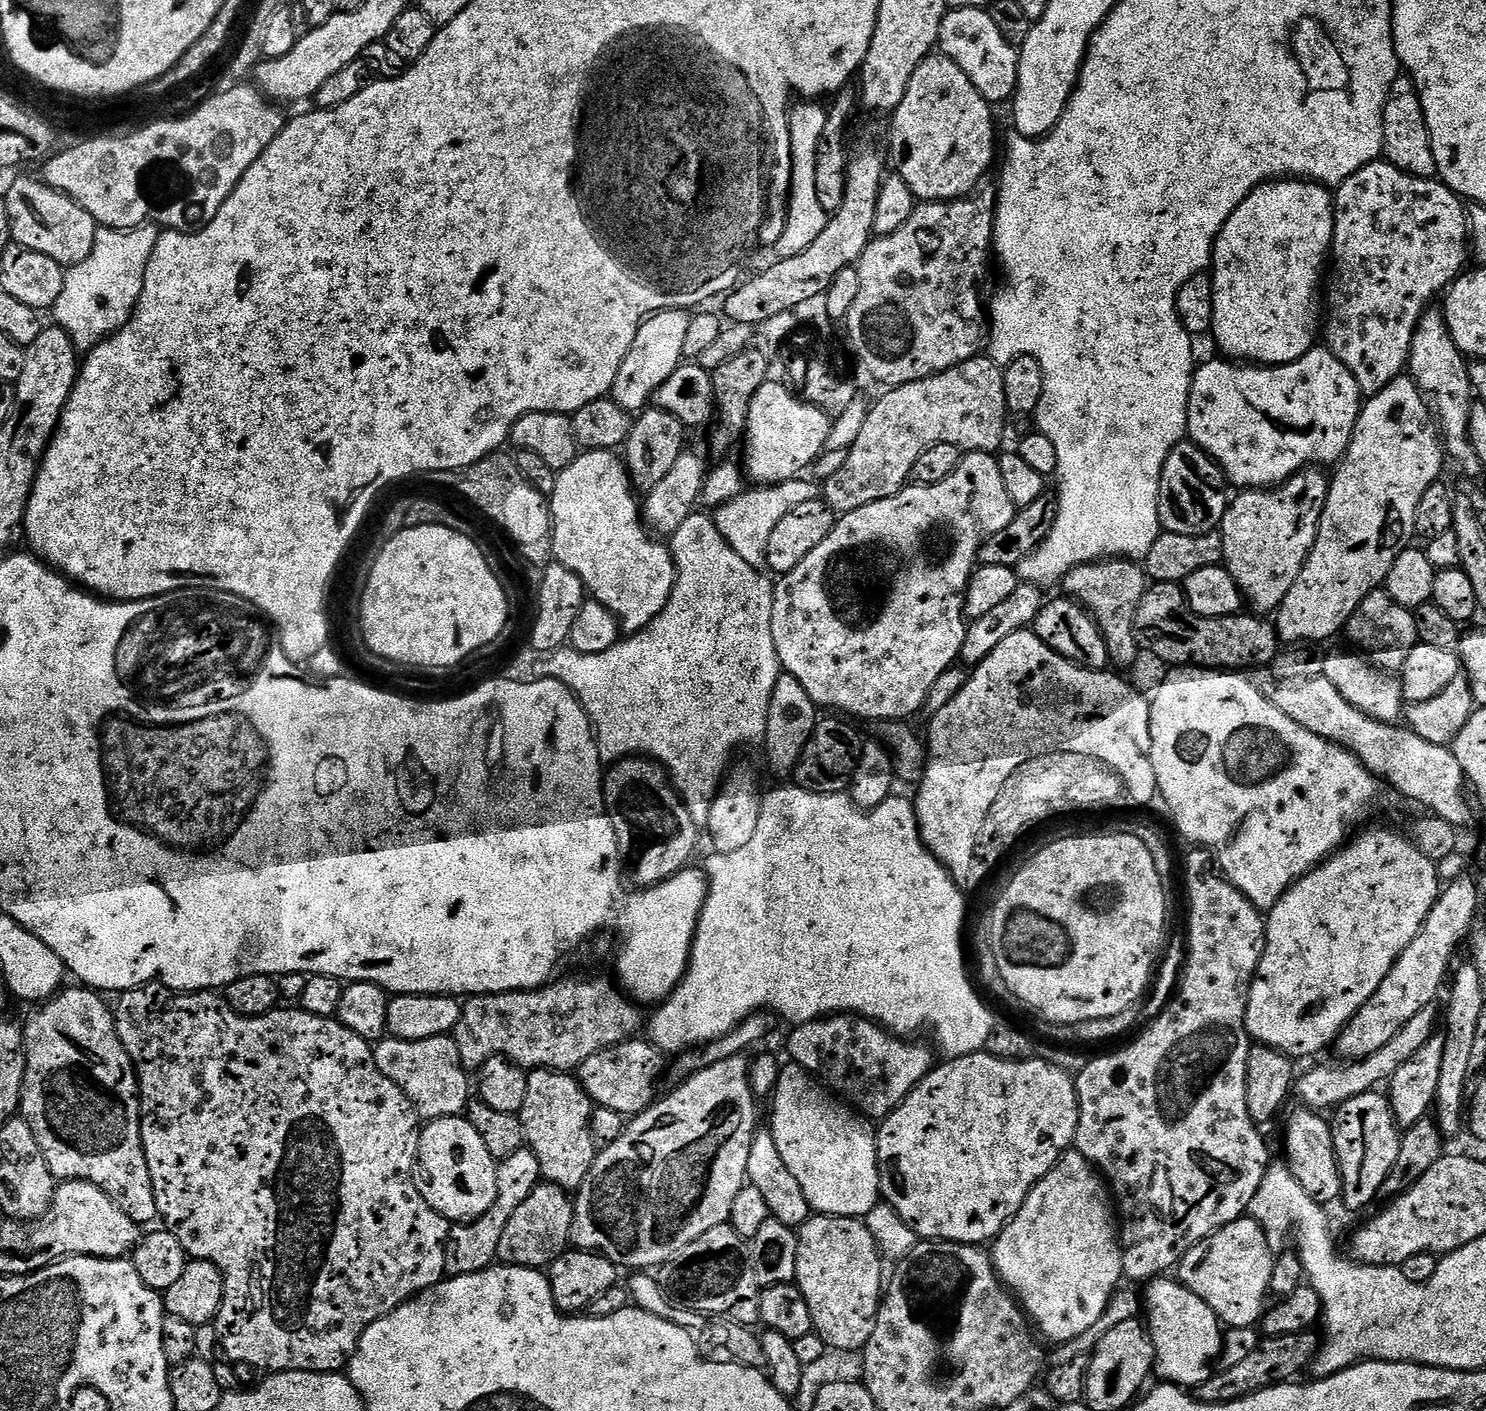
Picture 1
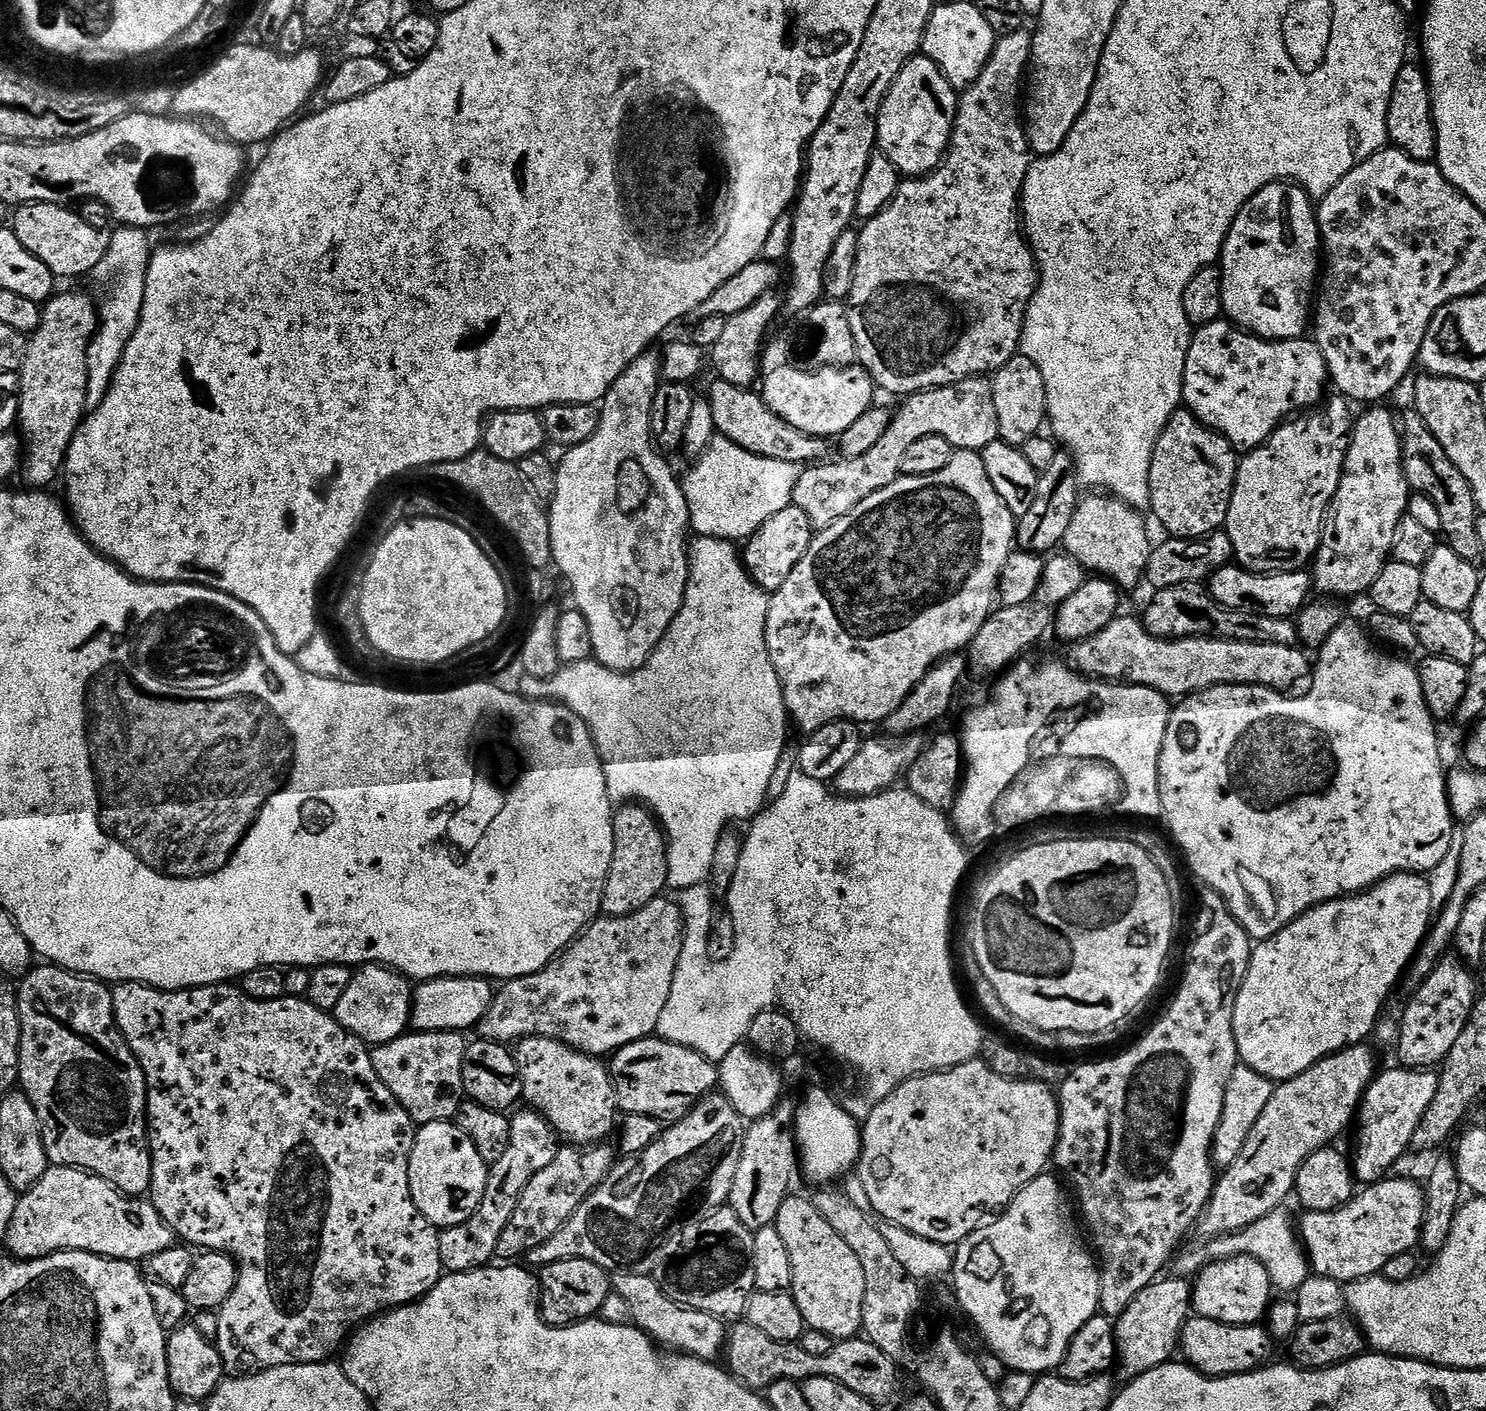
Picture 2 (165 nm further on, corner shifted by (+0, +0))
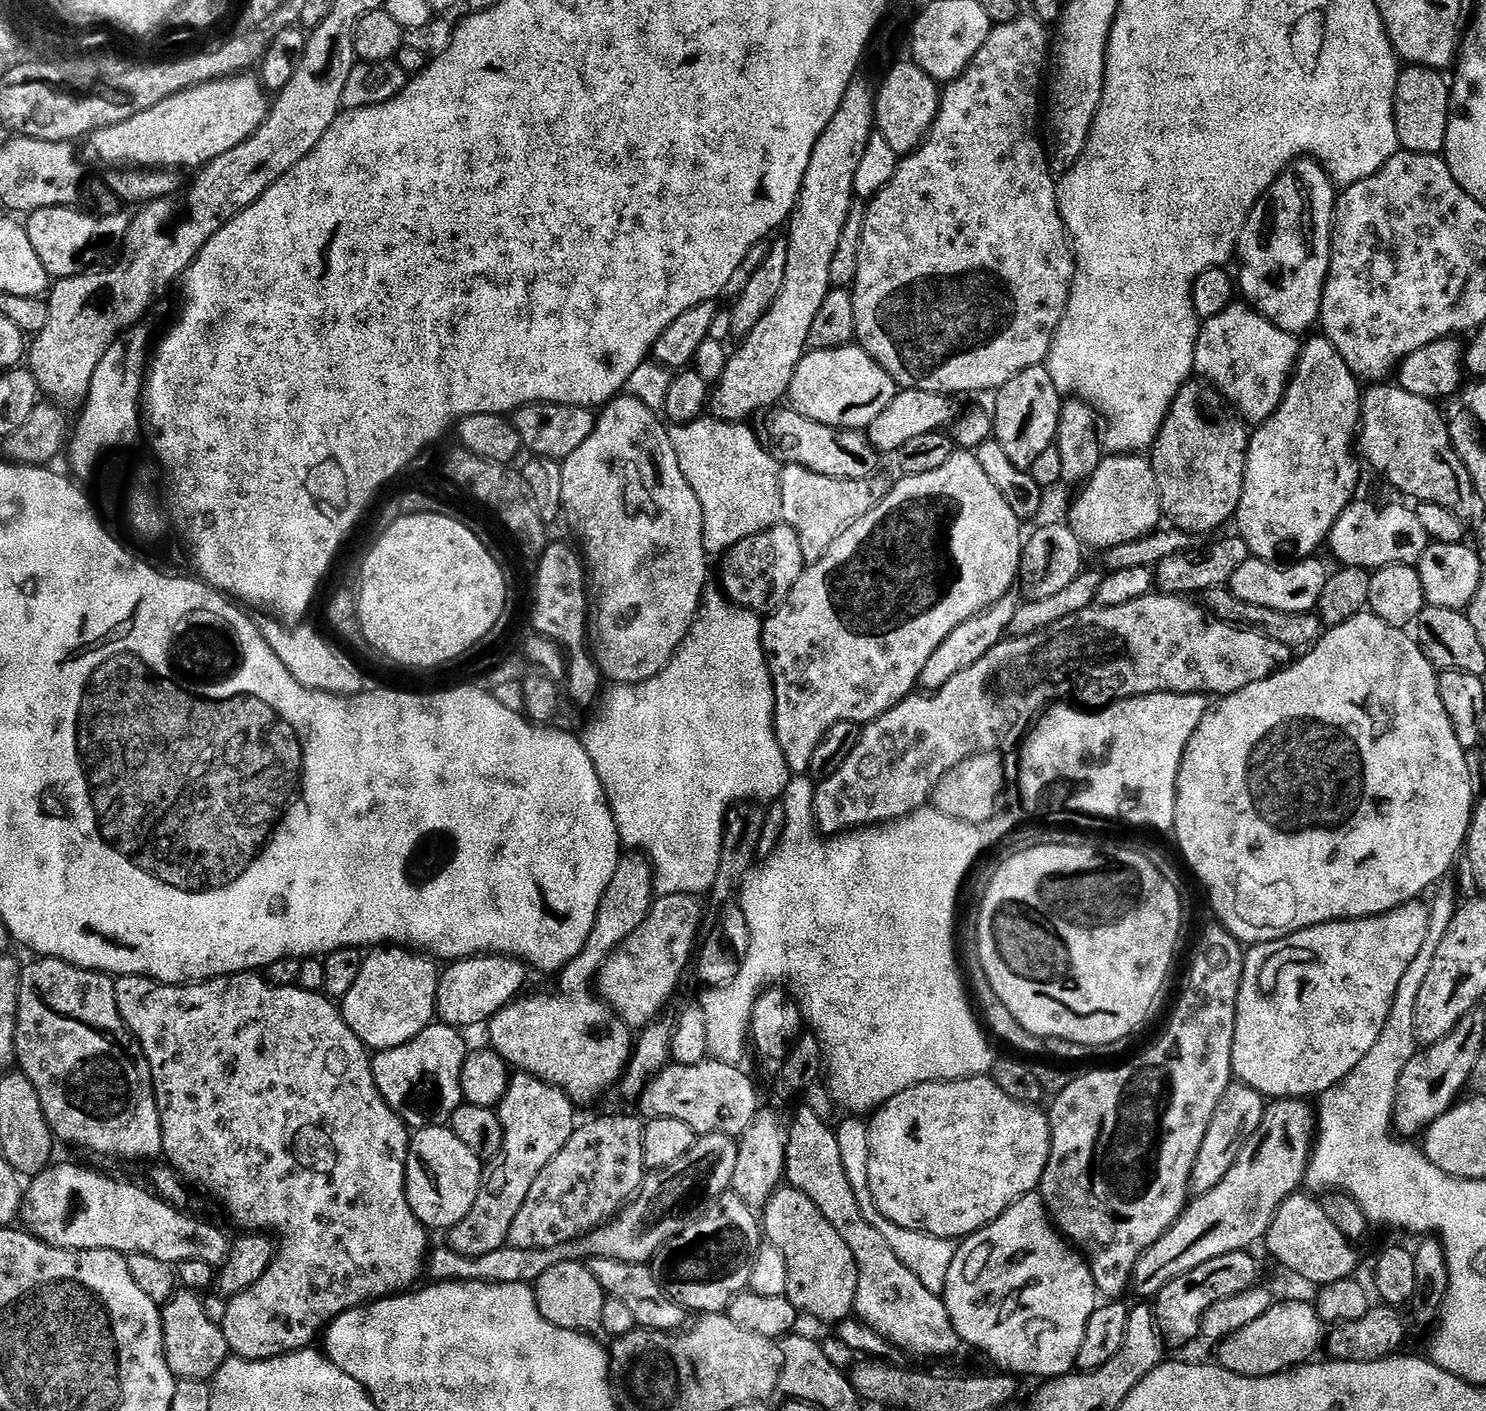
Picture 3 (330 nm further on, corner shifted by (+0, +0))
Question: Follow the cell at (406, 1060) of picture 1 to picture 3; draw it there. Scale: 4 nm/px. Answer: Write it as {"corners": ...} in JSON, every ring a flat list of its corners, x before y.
{"corners":[[433,1022,410,1042,377,1051,371,1057,376,1089,409,1129,441,1127,451,1121,454,1110,464,1103,460,1079,462,1062,470,1048,460,1036,463,1036,461,1029]]}

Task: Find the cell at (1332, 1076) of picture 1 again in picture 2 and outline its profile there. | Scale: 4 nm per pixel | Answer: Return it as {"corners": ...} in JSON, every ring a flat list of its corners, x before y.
{"corners":[[1367,1043,1352,1044,1349,1048,1341,1050,1341,1052,1335,1052,1326,1058,1322,1058,1314,1066,1310,1066,1310,1070,1298,1074,1298,1078,1290,1078,1289,1080,1277,1083,1275,1087,1273,1087,1270,1102,1266,1102,1266,1110,1262,1110,1262,1115,1259,1116,1254,1130,1250,1130,1250,1138,1246,1138,1246,1146,1242,1146,1242,1154,1238,1154,1238,1162,1234,1162,1228,1168,1223,1169,1222,1175,1217,1179,1216,1186,1212,1190,1212,1197,1209,1198,1208,1206,1204,1210,1204,1215,1201,1216,1198,1221,1198,1232,1204,1235,1201,1237,1215,1238,1217,1236,1228,1236,1232,1232,1241,1232,1246,1226,1258,1222,1258,1218,1266,1218,1266,1214,1277,1211,1277,1209,1283,1205,1280,1203,1282,1203,1287,1196,1291,1197,1293,1195,1296,1187,1296,1179,1298,1178,1298,1170,1302,1170,1302,1164,1306,1162,1306,1158,1310,1158,1310,1154,1314,1154,1318,1150,1329,1147,1333,1142,1336,1142,1336,1139,1338,1139,1347,1128,1349,1131,1350,1125,1355,1121,1364,1092,1378,1075,1376,1056,1368,1047,1369,1045]]}

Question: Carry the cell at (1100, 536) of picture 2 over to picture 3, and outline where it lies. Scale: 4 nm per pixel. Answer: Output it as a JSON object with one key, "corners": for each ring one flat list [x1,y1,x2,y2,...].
{"corners":[[1108,454,1101,459,1100,464,1080,492,1080,497,1072,504,1066,523,1072,529,1081,544,1089,549,1101,548,1107,550,1114,546,1122,546,1122,542,1134,542,1147,532,1155,532,1162,524,1160,511,1160,495,1158,482,1154,478,1151,459,1144,454]]}

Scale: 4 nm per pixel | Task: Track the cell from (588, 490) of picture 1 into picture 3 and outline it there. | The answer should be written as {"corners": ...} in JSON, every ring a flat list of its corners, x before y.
{"corners":[[627,394,608,400,602,411,590,438,561,463,562,512,584,543,582,556,590,577,592,603,588,621,590,652,601,675,619,686,648,681,660,673,685,640,709,587,710,554,704,548,698,494,690,490,690,482,682,474,665,421]]}

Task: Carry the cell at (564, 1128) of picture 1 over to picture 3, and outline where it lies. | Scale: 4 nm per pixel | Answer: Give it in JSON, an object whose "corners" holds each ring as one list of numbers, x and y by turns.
{"corners":[[640,854,625,855,620,861,618,870,614,870,614,878,610,878,610,886,602,898,586,946,559,973,560,981,557,982,556,989,553,992,540,992,537,996,525,995,523,998,517,998,502,1010,498,1010,498,1014,494,1014,488,1021,486,1031,488,1031,489,1041,487,1040,487,1043,492,1051,523,1075,533,1076,562,1089,573,1102,580,1106,590,1103,615,1080,617,1083,624,1074,628,1061,632,1058,634,1032,593,991,594,981,599,977,600,969,607,964,608,957,619,948,620,943,630,938,630,934,634,934,638,926,642,926,644,919,651,913,653,899,654,878,645,857]]}

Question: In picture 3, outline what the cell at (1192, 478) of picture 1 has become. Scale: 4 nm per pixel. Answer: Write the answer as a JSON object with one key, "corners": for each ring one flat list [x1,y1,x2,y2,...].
{"corners":[[1189,378,1180,385,1168,408,1168,416,1150,449,1154,478,1158,482,1160,511,1183,532,1208,532,1233,519,1242,498,1244,467,1248,461,1249,429,1245,421,1230,407,1224,395,1203,378]]}

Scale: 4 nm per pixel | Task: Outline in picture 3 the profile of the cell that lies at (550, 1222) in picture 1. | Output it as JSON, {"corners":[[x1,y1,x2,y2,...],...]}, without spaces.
{"corners":[[639,1115,606,1116,602,1120,592,1120,589,1124,581,1123,575,1134,546,1162,546,1170,534,1178,534,1186,530,1186,530,1194,526,1194,526,1202,522,1202,522,1210,518,1210,518,1218,514,1218,514,1226,510,1226,508,1244,518,1250,546,1250,557,1248,563,1244,574,1244,583,1241,597,1229,616,1219,630,1201,640,1193,644,1184,646,1169,642,1154,642,1138,645,1121]]}

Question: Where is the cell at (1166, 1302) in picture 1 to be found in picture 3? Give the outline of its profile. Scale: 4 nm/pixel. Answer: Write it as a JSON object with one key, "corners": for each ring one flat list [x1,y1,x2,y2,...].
{"corners":[[1288,1300,1285,1304,1276,1302,1262,1318,1250,1322,1250,1326,1242,1326,1238,1334,1230,1334,1219,1341,1218,1363,1221,1368,1246,1378,1273,1376,1309,1363,1319,1348,1321,1351,1325,1340,1326,1325,1311,1303,1303,1304,1300,1300]]}

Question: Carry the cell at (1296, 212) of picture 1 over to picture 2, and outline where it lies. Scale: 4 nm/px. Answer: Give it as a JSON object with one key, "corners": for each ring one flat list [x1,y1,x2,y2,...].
{"corners":[[1288,182,1266,186,1238,214,1224,240,1218,267,1222,274,1224,316,1235,327,1251,332,1261,340,1299,340,1310,328,1310,309,1322,272,1322,241,1320,224,1316,221,1313,197,1303,188]]}

